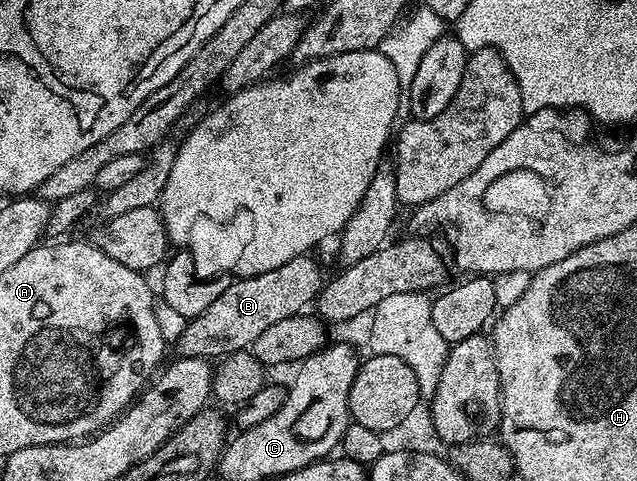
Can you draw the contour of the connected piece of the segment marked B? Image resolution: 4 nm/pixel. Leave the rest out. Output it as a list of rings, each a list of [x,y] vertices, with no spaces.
[[[310,254],[296,256],[288,260],[288,264],[280,264],[280,268],[272,268],[272,272],[260,272],[260,276],[231,281],[230,286],[224,288],[224,293],[211,306],[204,308],[200,316],[189,319],[184,332],[178,337],[176,349],[179,351],[177,353],[183,358],[221,360],[228,354],[249,351],[256,338],[263,335],[272,324],[279,323],[280,320],[288,317],[301,315],[307,309],[305,306],[313,307],[323,285],[322,270],[318,267],[317,260]]]

